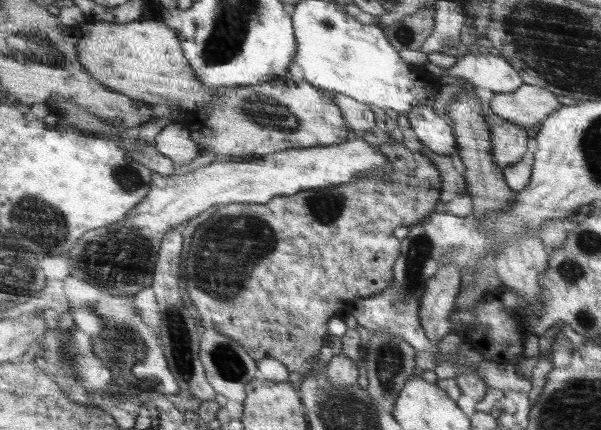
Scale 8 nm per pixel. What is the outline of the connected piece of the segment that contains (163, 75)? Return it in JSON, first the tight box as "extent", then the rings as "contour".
{"extent":[76,19,216,112],"contour":[[[142,19],[126,24],[94,21],[85,26],[85,29],[80,29],[80,34],[84,36],[80,36],[80,40],[76,42],[76,49],[81,66],[85,66],[84,69],[88,70],[88,74],[92,74],[92,77],[113,91],[120,91],[132,99],[146,101],[158,109],[177,106],[183,107],[188,112],[204,109],[216,98],[216,90],[206,88],[206,85],[196,77],[192,62],[184,57],[182,42],[176,30],[163,21]]]}

